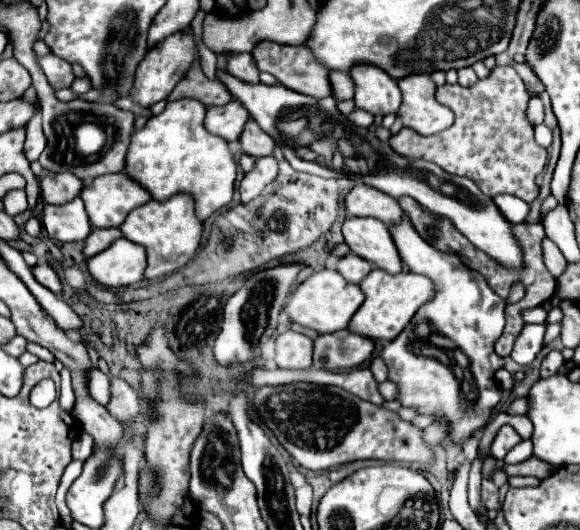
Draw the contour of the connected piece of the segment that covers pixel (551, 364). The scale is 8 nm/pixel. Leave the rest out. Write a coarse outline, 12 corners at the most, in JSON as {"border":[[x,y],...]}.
{"border":[[550,350],[542,360],[540,378],[550,378],[564,364],[560,350]]}

